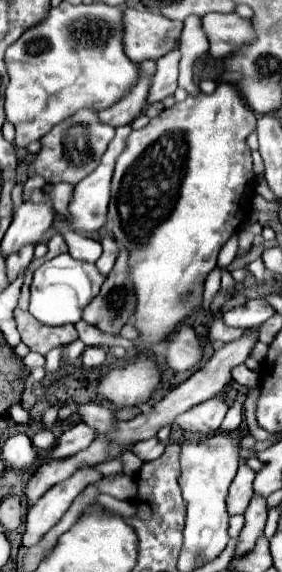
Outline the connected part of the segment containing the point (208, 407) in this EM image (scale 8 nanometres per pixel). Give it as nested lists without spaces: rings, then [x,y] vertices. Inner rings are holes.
[[[213,397],[205,403],[195,405],[189,411],[181,413],[175,419],[175,425],[184,432],[207,436],[219,429],[227,409],[229,409],[229,405],[221,397]]]

